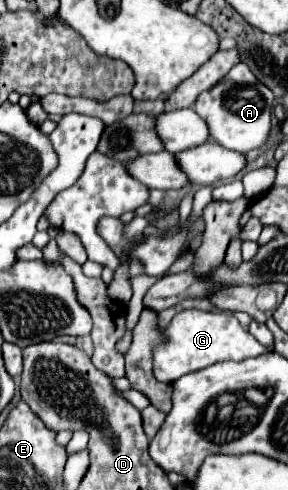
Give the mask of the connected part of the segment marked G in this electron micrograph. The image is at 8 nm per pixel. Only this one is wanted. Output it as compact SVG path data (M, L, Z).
M182 310L172 318L164 334L168 342L154 350L154 376L160 382L174 382L184 374L202 370L216 362L246 360L246 358L270 352L268 346L260 344L248 330L240 326L240 322L232 312Z

